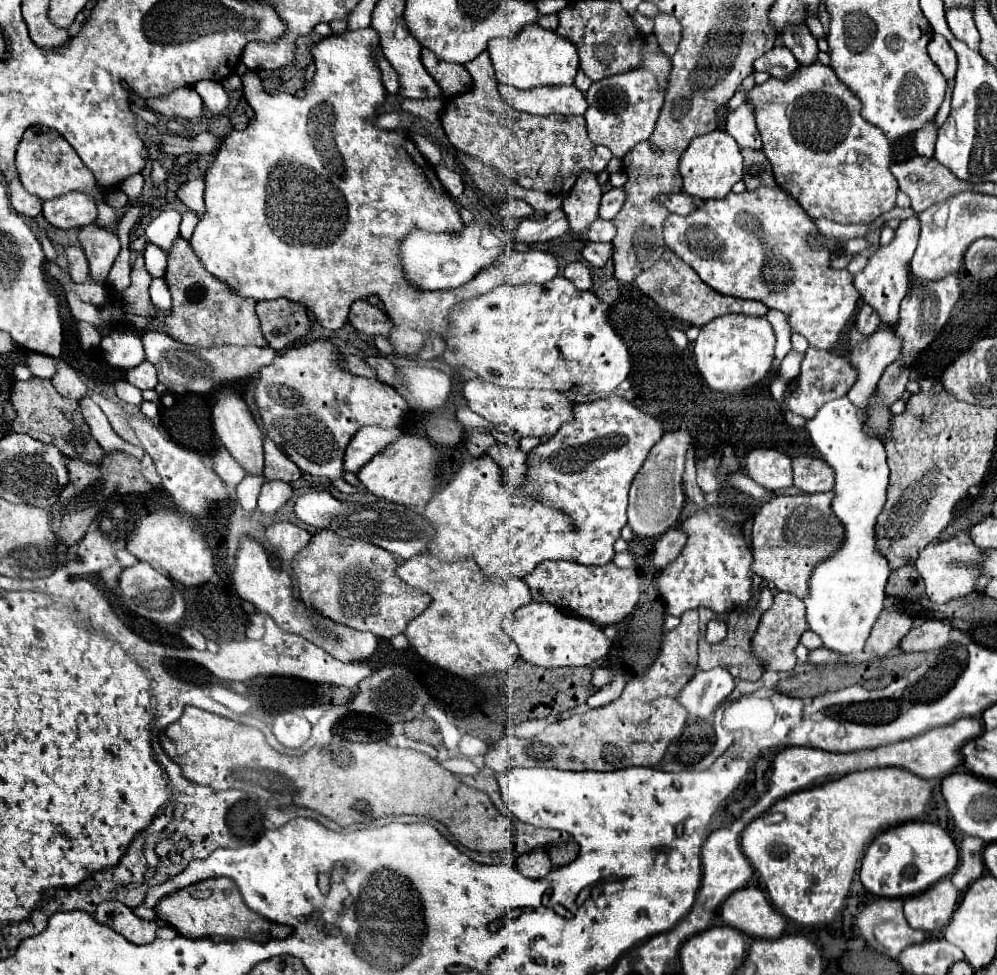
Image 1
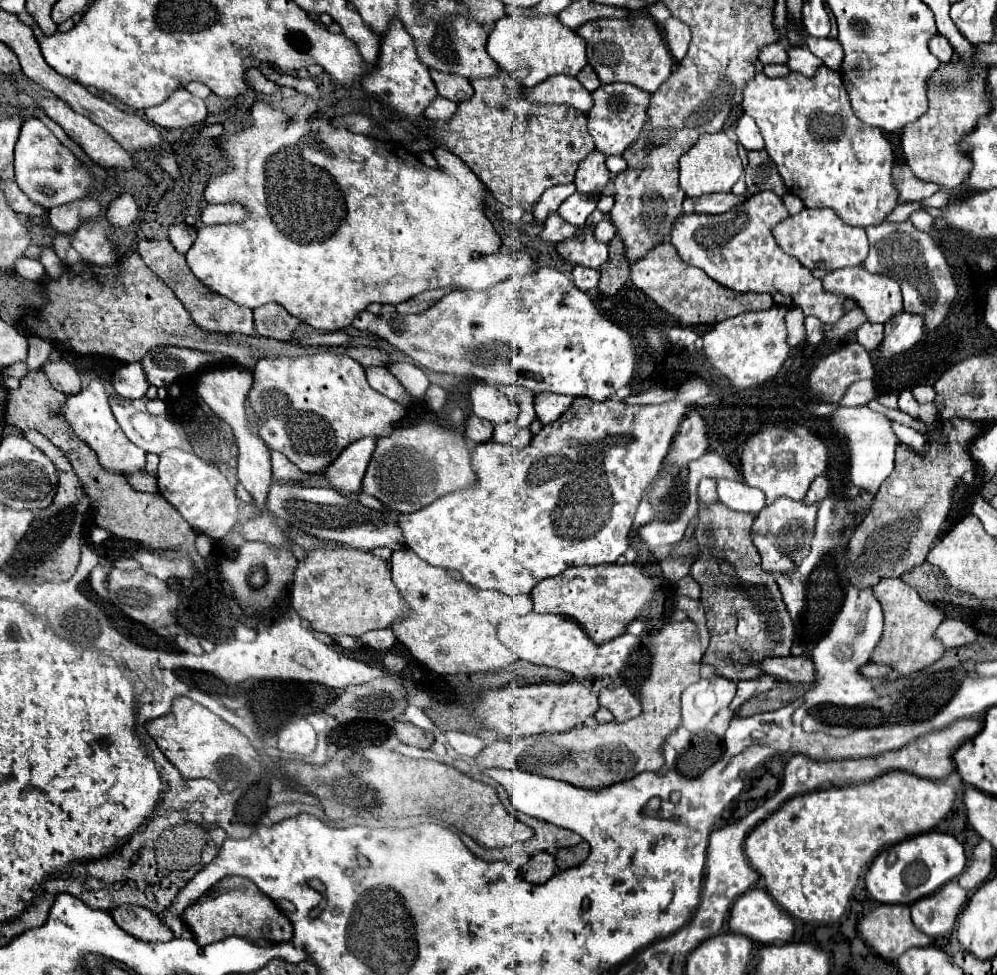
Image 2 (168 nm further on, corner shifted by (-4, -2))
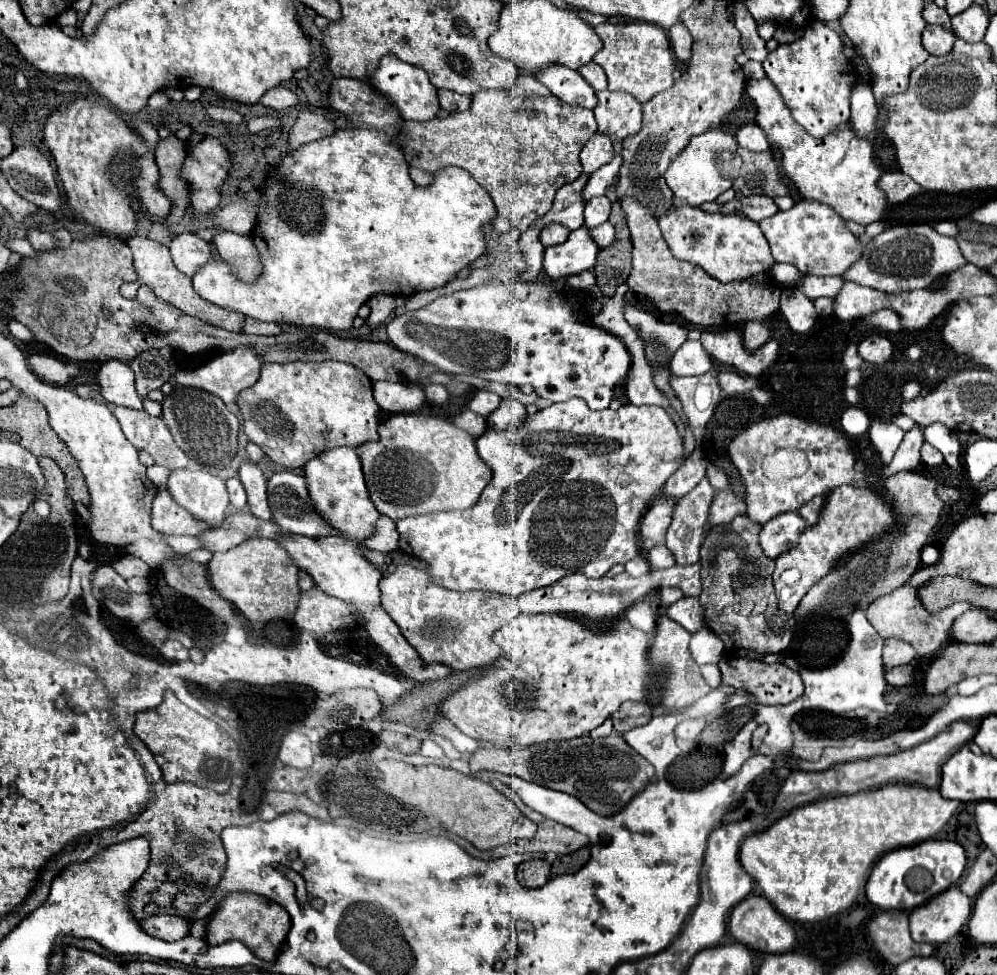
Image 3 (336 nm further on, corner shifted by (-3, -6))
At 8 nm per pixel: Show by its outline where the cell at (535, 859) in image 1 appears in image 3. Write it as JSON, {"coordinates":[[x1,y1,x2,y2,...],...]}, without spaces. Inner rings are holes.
{"coordinates":[[529,859,529,861,523,861,517,869,515,869,515,875,517,875,517,881,525,887,543,887,543,883,549,881,549,871,551,871,551,865,549,861,545,859]]}

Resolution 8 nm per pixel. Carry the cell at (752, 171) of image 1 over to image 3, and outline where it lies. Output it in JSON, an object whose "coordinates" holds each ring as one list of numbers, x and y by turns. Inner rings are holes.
{"coordinates":[[739,149,739,155,743,157,743,167,733,185,737,193,741,193,743,197,749,195,779,197,789,193,783,173,779,171,779,165,773,159,771,151,753,153,753,151]]}

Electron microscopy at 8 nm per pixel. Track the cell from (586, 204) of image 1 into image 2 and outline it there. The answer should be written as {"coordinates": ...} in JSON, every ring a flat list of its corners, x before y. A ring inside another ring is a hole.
{"coordinates":[[600,151,590,153,576,171,576,189,578,193,586,193,586,195,594,195,598,197,606,183,610,181,610,171,606,169,606,155,602,155]]}

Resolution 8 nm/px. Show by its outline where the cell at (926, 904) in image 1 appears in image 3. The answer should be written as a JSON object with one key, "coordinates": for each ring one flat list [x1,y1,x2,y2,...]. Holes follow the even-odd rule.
{"coordinates":[[957,885,949,887,929,903,909,913,909,929,913,941,921,943,945,943,955,937,969,921,971,899,961,893]]}

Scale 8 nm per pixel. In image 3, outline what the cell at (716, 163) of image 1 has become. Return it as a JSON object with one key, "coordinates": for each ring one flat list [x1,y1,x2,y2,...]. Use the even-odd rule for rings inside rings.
{"coordinates":[[707,131,689,139,689,145,671,161,665,179,673,195,689,205,699,207,701,203,715,201,723,191,727,191,739,177,741,157,737,153,737,141,725,131]]}

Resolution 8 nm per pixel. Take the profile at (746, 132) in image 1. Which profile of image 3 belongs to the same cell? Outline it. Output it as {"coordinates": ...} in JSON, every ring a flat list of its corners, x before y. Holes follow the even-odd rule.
{"coordinates":[[745,125,737,133,737,141,741,147,745,147,749,151,767,151,769,149,769,141,759,125]]}

